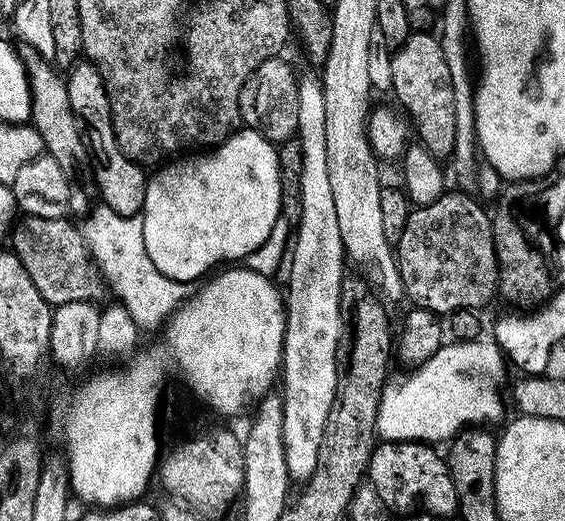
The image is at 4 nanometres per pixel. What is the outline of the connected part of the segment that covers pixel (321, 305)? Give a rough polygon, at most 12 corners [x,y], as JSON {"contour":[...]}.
{"contour":[[299,79],[301,218],[285,278],[291,481],[317,469],[345,322],[325,101]]}

